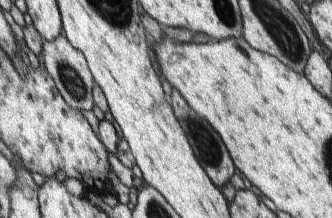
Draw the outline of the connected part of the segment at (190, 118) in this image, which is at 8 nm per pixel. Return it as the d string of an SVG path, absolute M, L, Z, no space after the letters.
M172 87L171 104L180 123L187 130L192 147L199 156L200 163L212 178L212 181L222 188L236 173L235 160L232 159L228 146L221 135L206 121L201 114L190 107L187 99L180 91Z

